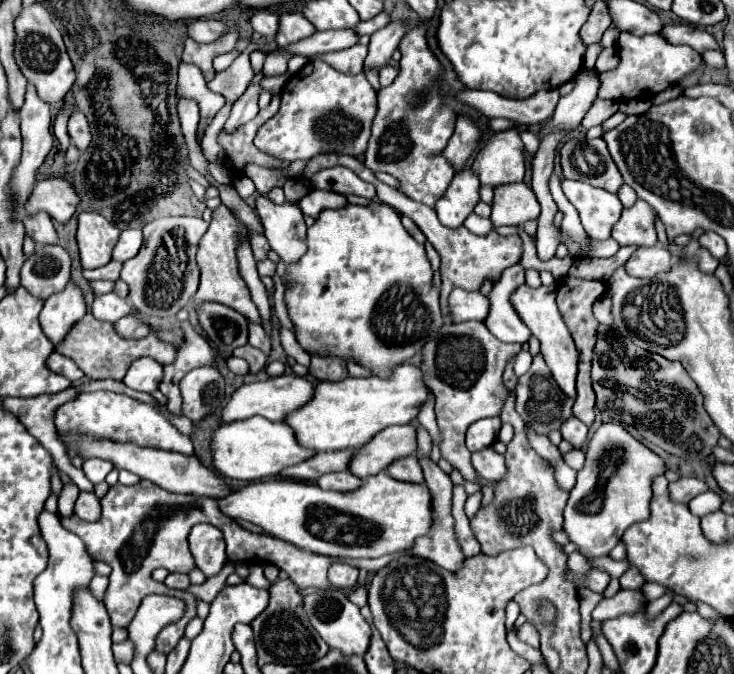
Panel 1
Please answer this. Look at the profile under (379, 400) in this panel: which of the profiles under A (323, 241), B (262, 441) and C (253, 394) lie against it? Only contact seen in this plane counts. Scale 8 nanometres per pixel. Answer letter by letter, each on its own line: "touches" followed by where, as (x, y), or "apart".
A: touches (391, 370)
B: touches (295, 438)
C: touches (302, 405)

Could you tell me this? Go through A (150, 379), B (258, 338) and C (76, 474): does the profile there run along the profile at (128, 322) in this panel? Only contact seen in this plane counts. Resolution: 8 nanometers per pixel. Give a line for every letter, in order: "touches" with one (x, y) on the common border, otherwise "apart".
A: apart
B: apart
C: apart

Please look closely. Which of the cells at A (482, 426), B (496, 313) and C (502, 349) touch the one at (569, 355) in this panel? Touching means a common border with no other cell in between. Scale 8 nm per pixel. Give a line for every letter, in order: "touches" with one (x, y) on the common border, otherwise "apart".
A: apart
B: touches (517, 311)
C: apart

